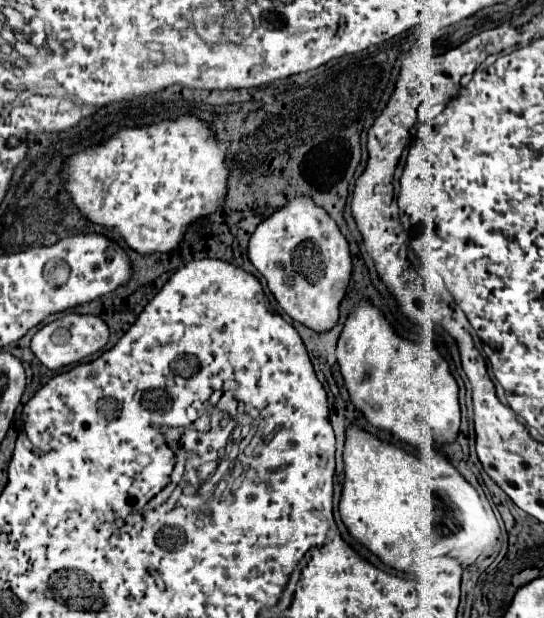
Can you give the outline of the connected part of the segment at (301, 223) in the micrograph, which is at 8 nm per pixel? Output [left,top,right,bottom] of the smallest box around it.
[248,196,350,332]

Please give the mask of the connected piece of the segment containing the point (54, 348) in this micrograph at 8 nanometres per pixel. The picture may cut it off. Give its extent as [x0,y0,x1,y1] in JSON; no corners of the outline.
[32,314,108,370]

